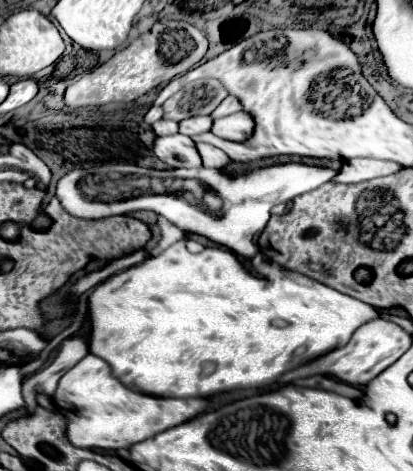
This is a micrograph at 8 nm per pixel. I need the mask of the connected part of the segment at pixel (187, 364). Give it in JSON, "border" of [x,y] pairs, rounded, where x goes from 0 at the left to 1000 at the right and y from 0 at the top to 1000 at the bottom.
{"border":[[[438,507],[433,516],[414,520],[409,529],[390,533],[375,546],[351,550],[341,563],[327,563],[317,571],[293,575],[288,584],[264,588],[259,597],[249,597],[245,605],[235,605],[220,622],[215,622],[215,673],[220,673],[220,720],[215,720],[215,749],[240,754],[249,766],[259,766],[274,783],[274,796],[293,805],[298,817],[308,817],[312,826],[327,826],[337,834],[356,834],[356,839],[375,839],[375,843],[496,843],[496,839],[521,839],[535,830],[564,830],[564,826],[627,826],[627,822],[646,822],[661,817],[676,796],[685,796],[700,783],[714,783],[792,745],[806,745],[826,732],[835,732],[850,711],[860,707],[860,699],[869,699],[869,690],[913,677],[918,673],[918,656],[908,656],[903,648],[889,648],[869,635],[855,635],[845,626],[831,626],[753,588],[738,588],[729,580],[709,580],[709,575],[688,573],[685,588],[671,597],[651,597],[637,588],[613,588],[608,580],[593,575],[593,567],[574,554],[574,546],[540,524],[501,524],[477,541],[462,541],[448,529],[448,507]]]}

